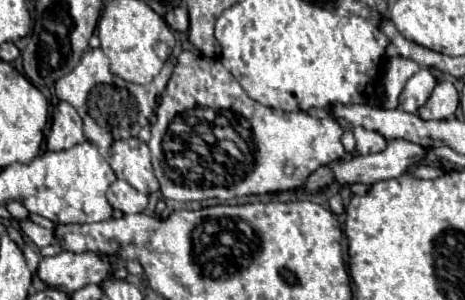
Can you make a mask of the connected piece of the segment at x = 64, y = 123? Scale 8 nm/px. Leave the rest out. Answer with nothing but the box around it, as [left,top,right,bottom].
[46,103,84,151]

